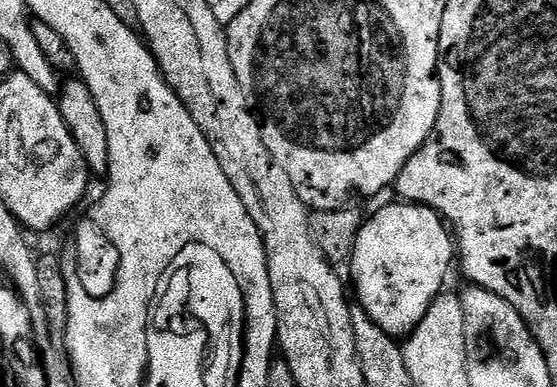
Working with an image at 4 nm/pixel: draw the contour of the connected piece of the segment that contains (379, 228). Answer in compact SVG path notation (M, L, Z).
M395 203L378 209L363 221L350 267L362 311L386 334L407 338L420 325L437 296L445 291L444 279L454 268L454 236L440 213L432 208Z

